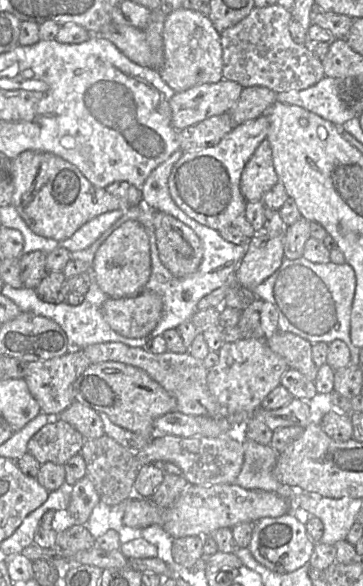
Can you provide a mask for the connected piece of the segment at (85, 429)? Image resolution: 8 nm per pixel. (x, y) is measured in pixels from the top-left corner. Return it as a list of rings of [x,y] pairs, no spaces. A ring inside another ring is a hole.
[[[76,401],[62,411],[57,418],[72,425],[82,434],[85,440],[105,435],[104,424],[100,414]]]

